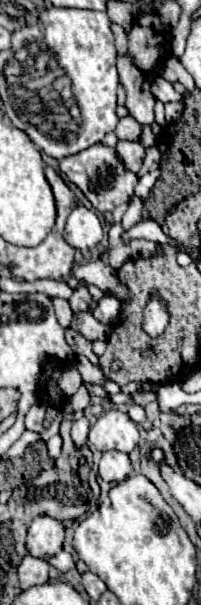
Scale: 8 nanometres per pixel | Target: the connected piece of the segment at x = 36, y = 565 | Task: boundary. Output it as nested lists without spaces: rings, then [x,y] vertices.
[[[26,555],[18,567],[18,577],[22,589],[30,589],[34,585],[44,585],[48,581],[48,563],[44,559],[36,559],[32,555]]]

